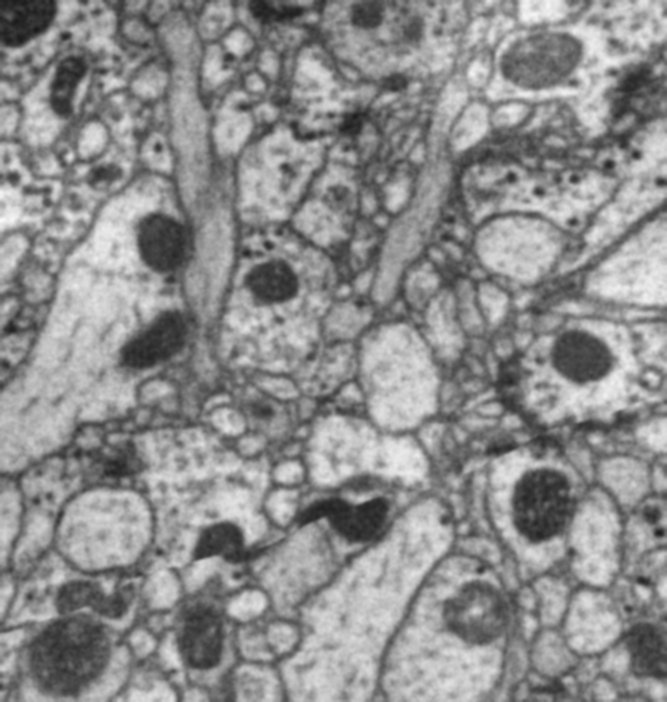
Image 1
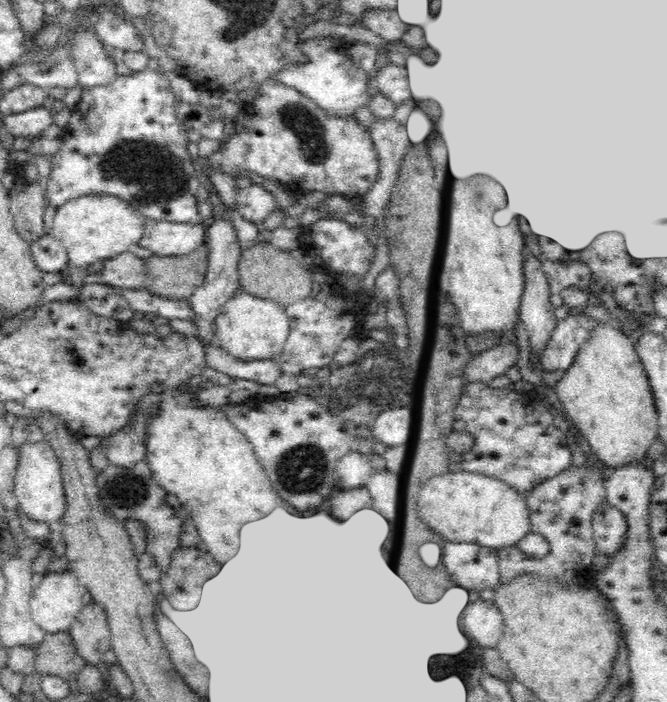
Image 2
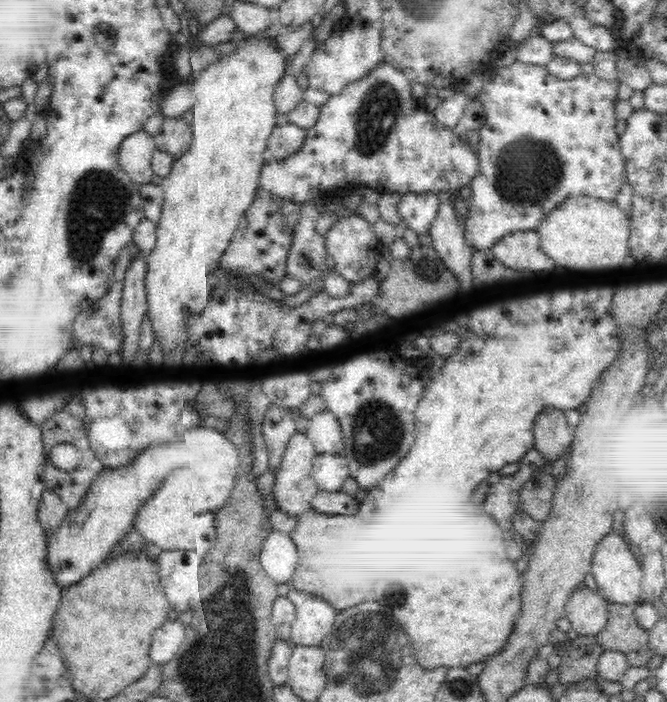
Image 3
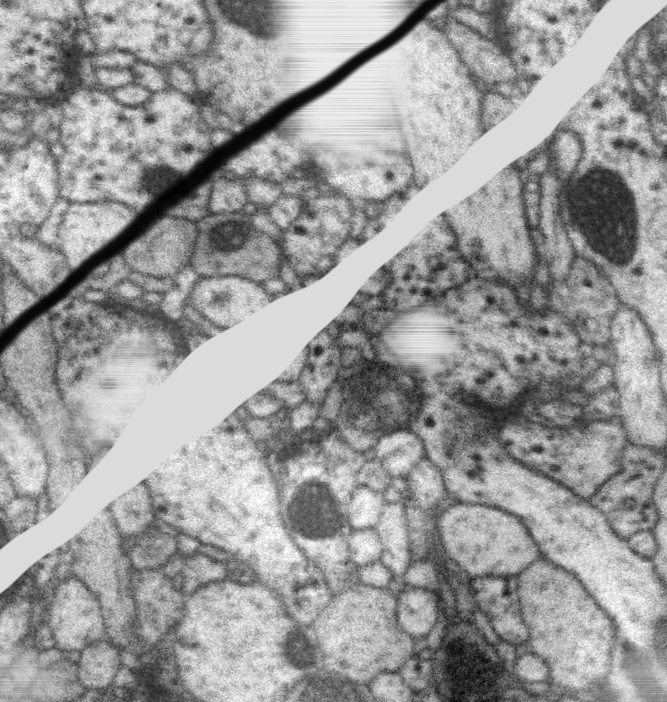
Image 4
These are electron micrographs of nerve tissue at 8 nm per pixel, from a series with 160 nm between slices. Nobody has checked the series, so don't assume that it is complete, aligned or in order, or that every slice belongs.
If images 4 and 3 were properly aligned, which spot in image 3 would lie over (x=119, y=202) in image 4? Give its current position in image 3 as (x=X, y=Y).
(x=572, y=191)

